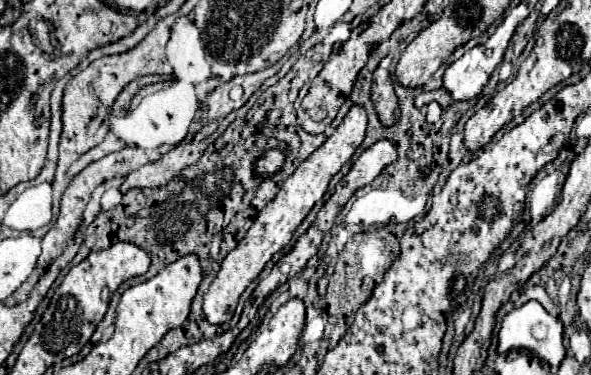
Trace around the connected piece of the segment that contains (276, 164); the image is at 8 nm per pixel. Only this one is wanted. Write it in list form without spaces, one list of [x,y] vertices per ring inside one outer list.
[[[279,149],[267,151],[267,155],[257,161],[257,173],[263,175],[263,177],[271,177],[283,167],[283,163],[285,163],[285,159],[281,159],[281,151]]]

